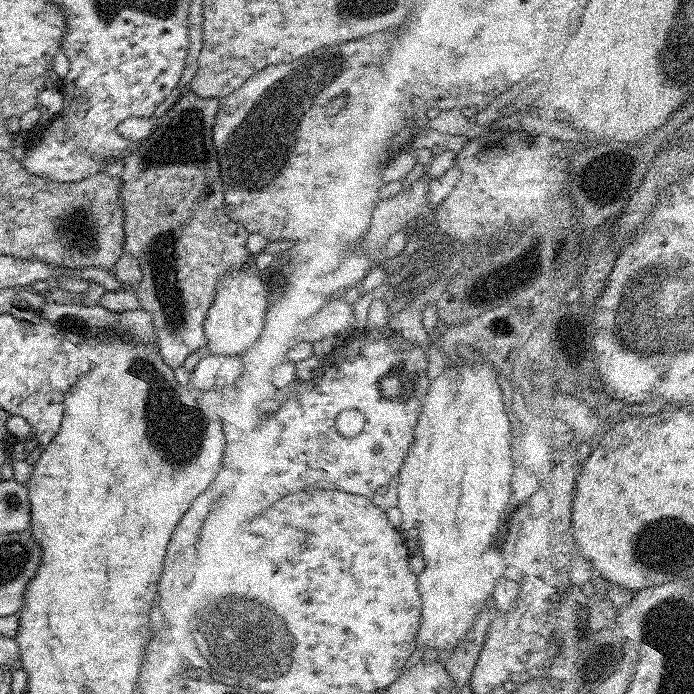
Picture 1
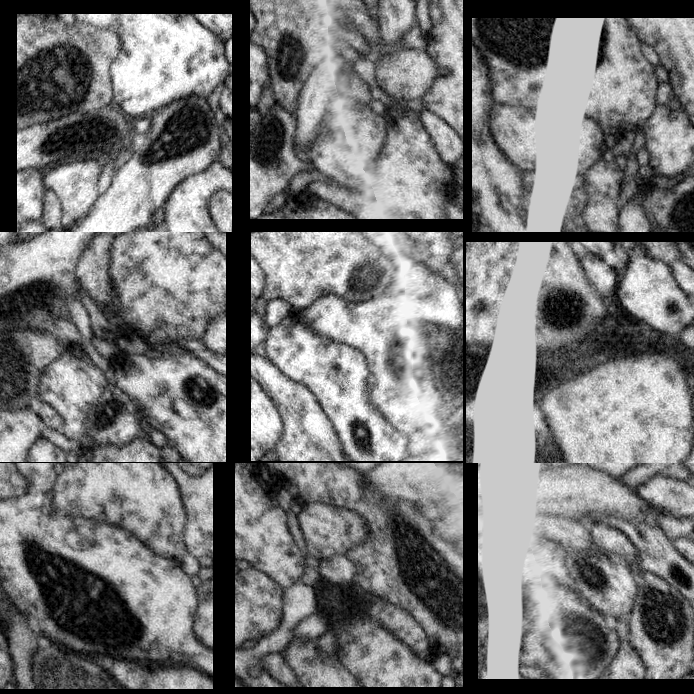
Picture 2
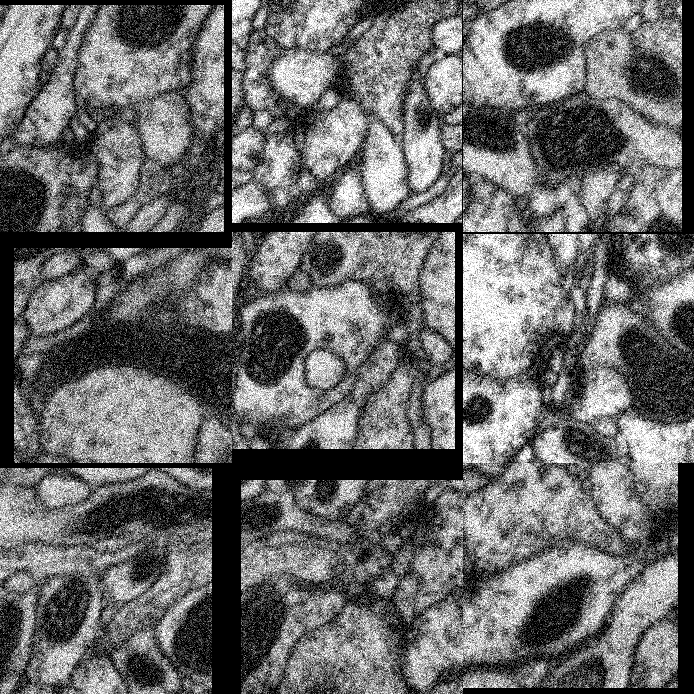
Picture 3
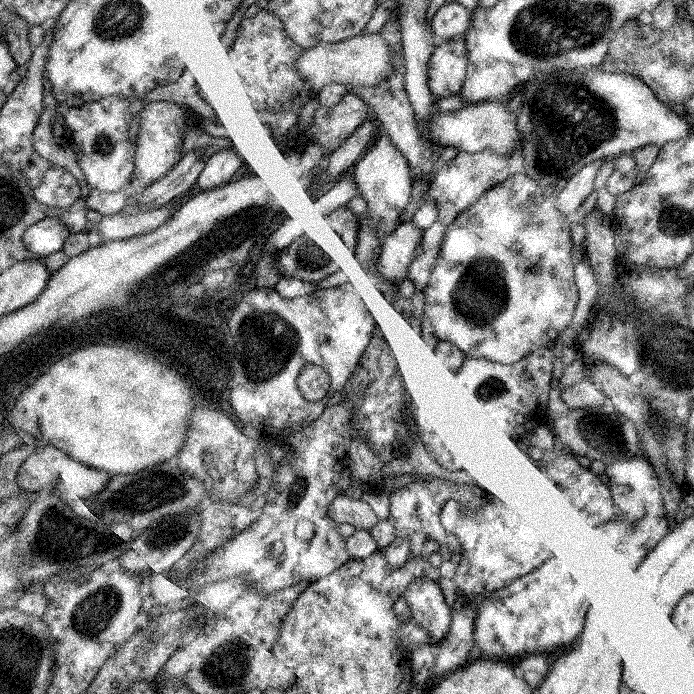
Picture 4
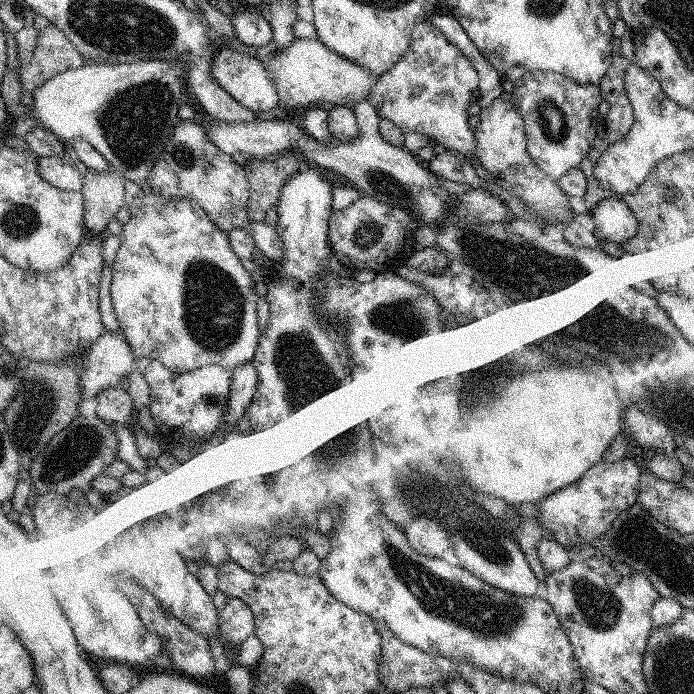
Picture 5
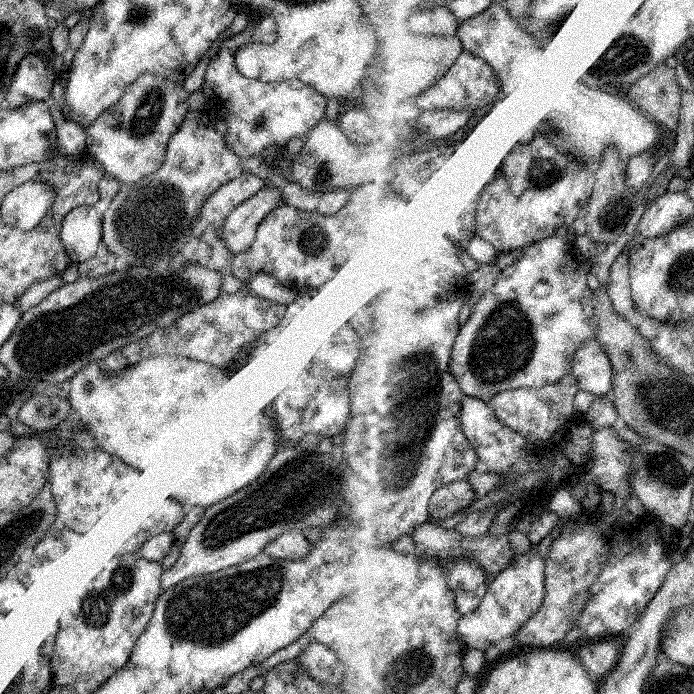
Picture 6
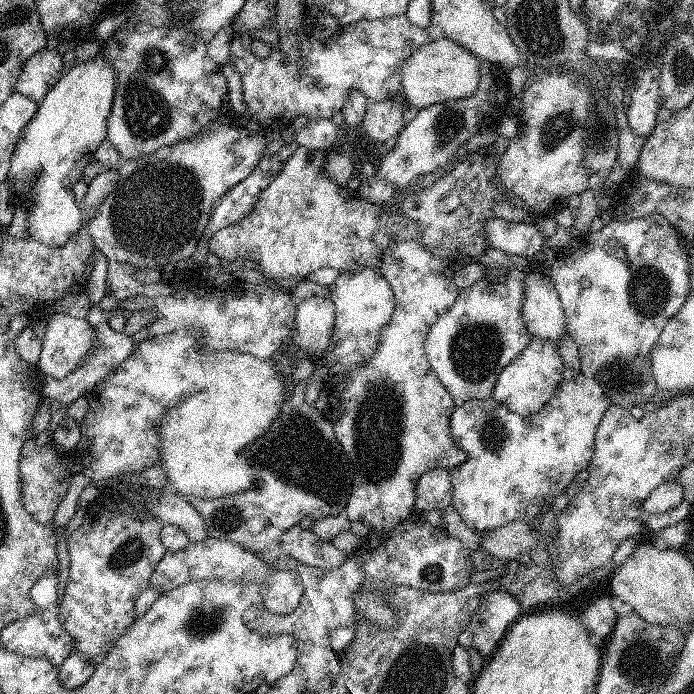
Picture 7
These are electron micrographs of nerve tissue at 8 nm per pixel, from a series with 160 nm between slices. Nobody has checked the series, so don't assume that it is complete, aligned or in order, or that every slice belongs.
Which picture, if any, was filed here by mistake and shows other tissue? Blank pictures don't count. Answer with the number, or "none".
1

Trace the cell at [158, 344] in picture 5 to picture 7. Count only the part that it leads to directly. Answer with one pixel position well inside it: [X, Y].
[467, 349]

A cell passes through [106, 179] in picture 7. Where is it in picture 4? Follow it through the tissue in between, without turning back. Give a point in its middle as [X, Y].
[47, 237]

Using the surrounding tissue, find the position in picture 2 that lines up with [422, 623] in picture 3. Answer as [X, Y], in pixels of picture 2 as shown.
[276, 591]

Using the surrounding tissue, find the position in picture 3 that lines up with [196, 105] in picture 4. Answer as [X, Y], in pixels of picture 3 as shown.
[216, 110]

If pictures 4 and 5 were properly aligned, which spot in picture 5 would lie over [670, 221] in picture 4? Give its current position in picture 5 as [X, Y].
[22, 213]

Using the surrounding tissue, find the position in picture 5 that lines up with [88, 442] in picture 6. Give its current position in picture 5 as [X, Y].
[593, 460]

